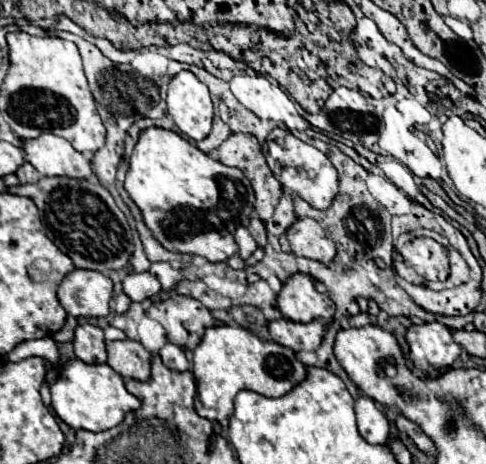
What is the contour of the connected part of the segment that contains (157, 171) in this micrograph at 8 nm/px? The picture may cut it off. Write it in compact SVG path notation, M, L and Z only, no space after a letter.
M150 127L140 133L140 139L130 159L130 169L124 187L134 199L134 203L140 207L144 223L150 227L150 231L162 243L162 247L176 253L202 255L212 263L226 261L236 253L224 249L224 237L234 235L238 223L246 225L250 221L250 215L254 211L254 199L256 199L250 181L242 175L240 169L222 165L220 161L192 147L180 135L158 127Z

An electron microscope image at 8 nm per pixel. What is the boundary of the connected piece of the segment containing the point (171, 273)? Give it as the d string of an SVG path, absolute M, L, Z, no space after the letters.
M164 261L152 263L150 273L156 275L156 279L160 281L160 285L162 285L164 291L172 291L174 285L178 285L178 281L182 281L182 271L174 269L170 263L164 263Z

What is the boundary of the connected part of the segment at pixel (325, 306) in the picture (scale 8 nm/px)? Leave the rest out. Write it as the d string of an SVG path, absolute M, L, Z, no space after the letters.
M296 273L282 285L276 297L276 307L280 311L280 317L296 323L332 319L336 311L330 297L316 291L314 279L302 273Z

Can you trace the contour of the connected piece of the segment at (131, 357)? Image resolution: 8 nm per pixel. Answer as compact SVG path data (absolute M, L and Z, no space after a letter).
M110 341L108 349L108 365L118 371L122 377L130 377L136 381L150 381L152 355L138 341Z

